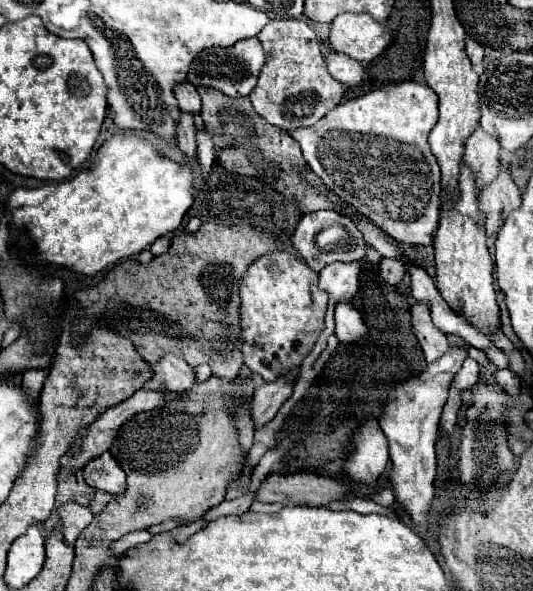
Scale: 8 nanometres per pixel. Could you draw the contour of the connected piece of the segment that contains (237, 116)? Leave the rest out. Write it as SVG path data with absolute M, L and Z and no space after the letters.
M211 87L199 95L203 99L201 119L213 135L213 141L217 145L217 161L225 171L261 179L277 193L281 193L287 201L295 201L301 213L333 207L327 199L321 199L321 195L317 195L317 191L313 191L313 187L309 187L309 183L305 183L301 175L297 175L297 163L303 163L299 143L279 127L273 127L271 123L261 119L261 115L255 113L249 97L233 99Z

